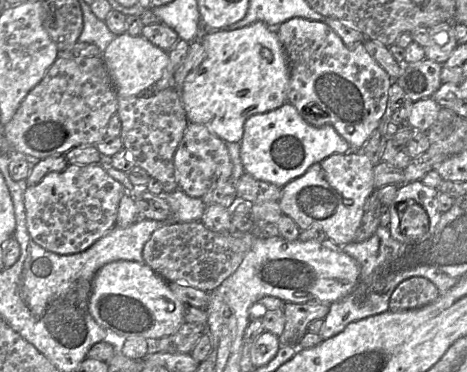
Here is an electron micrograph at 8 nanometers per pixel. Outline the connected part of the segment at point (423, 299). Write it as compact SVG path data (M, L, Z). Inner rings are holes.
M411 277L395 288L389 300L389 310L418 309L431 304L439 296L439 290L430 280L424 277Z

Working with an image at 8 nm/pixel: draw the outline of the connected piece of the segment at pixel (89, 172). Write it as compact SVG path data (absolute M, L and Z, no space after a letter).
M100 163L68 164L60 172L49 173L36 185L23 185L30 237L45 250L60 255L85 251L111 230L116 224L120 199L127 193Z

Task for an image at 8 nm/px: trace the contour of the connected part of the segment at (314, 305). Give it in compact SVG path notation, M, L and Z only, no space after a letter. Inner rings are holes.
M315 301L303 304L284 303L282 310L285 316L285 327L279 336L281 346L298 348L298 343L307 332L308 325L314 320L324 319L329 309L329 304Z

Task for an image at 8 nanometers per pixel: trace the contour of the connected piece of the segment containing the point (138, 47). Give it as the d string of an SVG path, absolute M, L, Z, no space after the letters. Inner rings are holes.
M126 32L115 36L102 53L102 59L120 97L138 96L151 89L162 79L169 62L167 52L141 35L131 36Z

